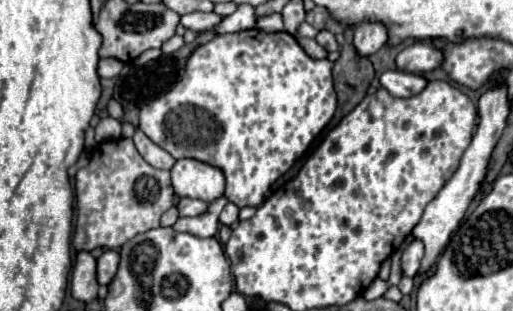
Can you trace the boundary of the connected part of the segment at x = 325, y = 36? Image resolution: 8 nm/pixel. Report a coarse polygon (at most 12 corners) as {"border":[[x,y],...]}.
{"border":[[321,30],[315,40],[333,52],[339,48],[335,36],[329,30]]}

